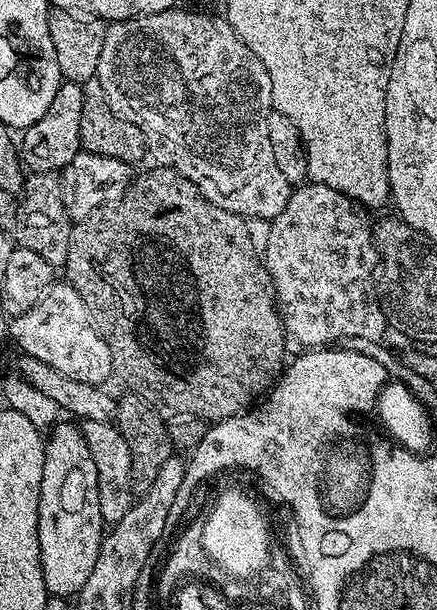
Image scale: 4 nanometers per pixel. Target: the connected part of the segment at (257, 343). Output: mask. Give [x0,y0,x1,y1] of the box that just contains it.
[64,165,288,421]

